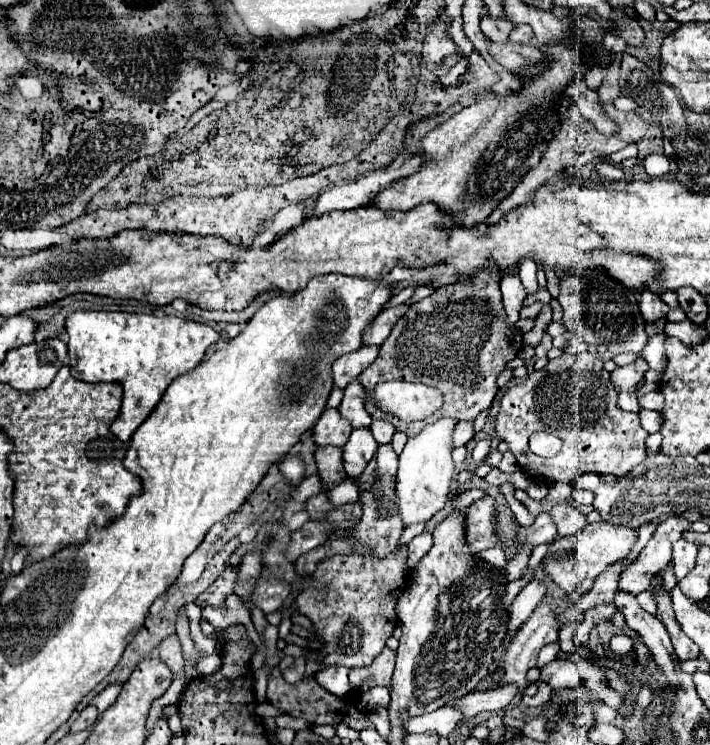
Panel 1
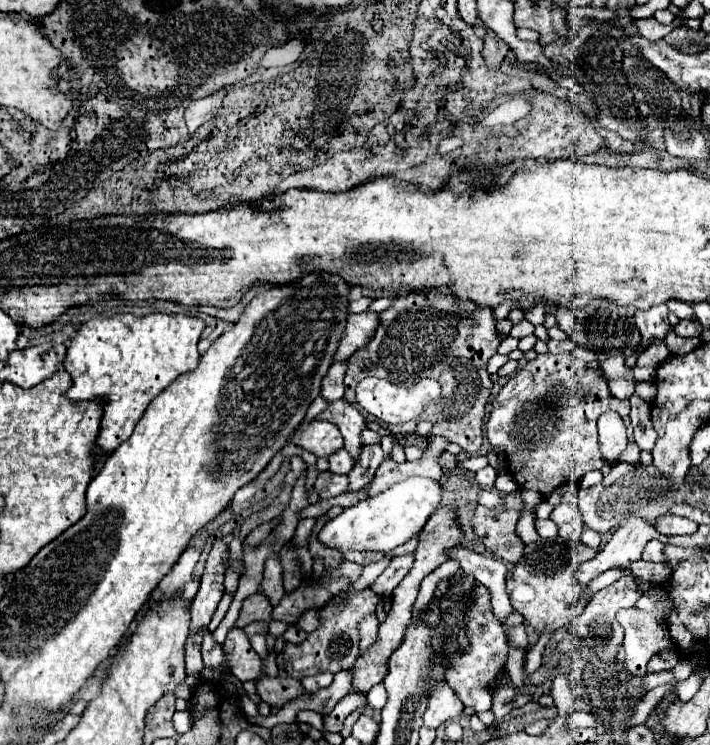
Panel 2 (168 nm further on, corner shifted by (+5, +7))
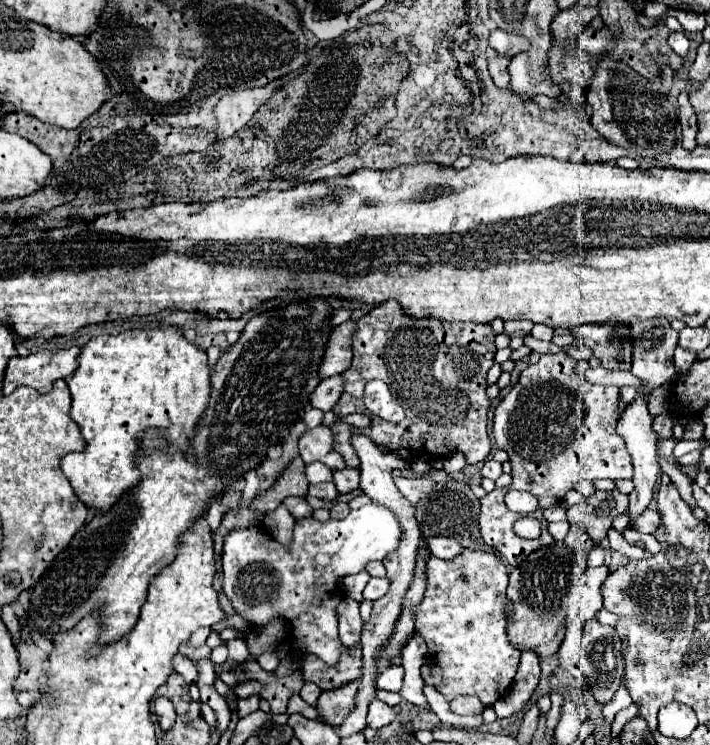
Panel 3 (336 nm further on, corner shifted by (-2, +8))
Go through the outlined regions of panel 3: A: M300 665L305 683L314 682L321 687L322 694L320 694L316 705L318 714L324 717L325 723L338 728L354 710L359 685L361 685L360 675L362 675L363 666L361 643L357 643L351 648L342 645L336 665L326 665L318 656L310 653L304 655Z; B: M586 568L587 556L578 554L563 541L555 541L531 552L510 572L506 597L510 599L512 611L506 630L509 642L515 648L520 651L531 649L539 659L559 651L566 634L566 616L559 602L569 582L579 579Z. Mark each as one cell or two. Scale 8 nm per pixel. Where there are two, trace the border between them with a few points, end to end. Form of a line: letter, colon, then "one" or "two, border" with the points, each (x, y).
A: two, border (359, 678), (356, 677), (351, 681), (346, 681), (336, 687), (322, 691)
B: one

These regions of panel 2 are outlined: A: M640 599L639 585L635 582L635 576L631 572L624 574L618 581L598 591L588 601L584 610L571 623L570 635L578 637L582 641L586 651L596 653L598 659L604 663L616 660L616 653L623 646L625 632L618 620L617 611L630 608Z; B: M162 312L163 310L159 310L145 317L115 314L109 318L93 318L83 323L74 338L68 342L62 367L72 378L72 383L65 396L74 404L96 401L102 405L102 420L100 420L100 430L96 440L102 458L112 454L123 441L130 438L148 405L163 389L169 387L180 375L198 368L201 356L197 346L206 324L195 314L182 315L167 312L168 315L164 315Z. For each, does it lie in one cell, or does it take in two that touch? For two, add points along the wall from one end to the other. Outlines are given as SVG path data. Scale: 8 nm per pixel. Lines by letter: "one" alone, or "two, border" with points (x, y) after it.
A: one
B: one

